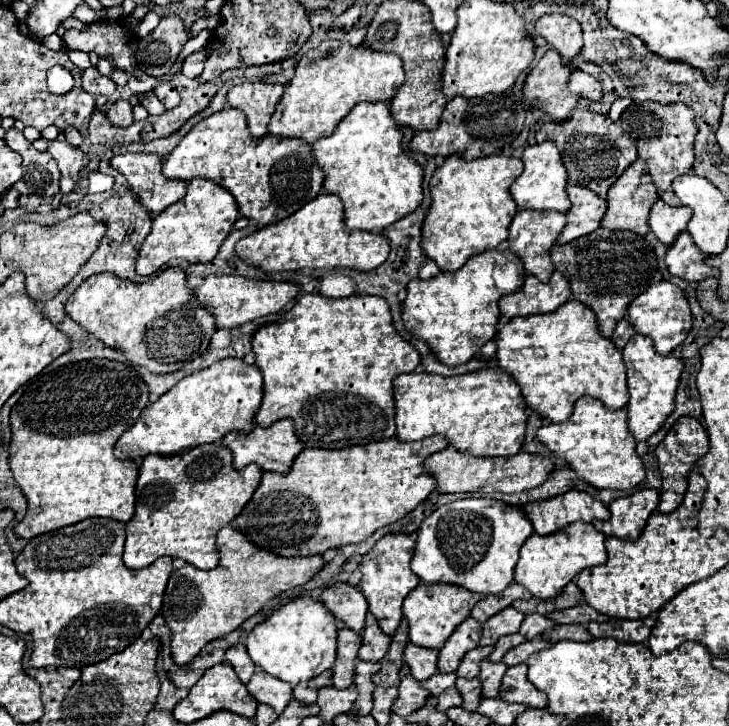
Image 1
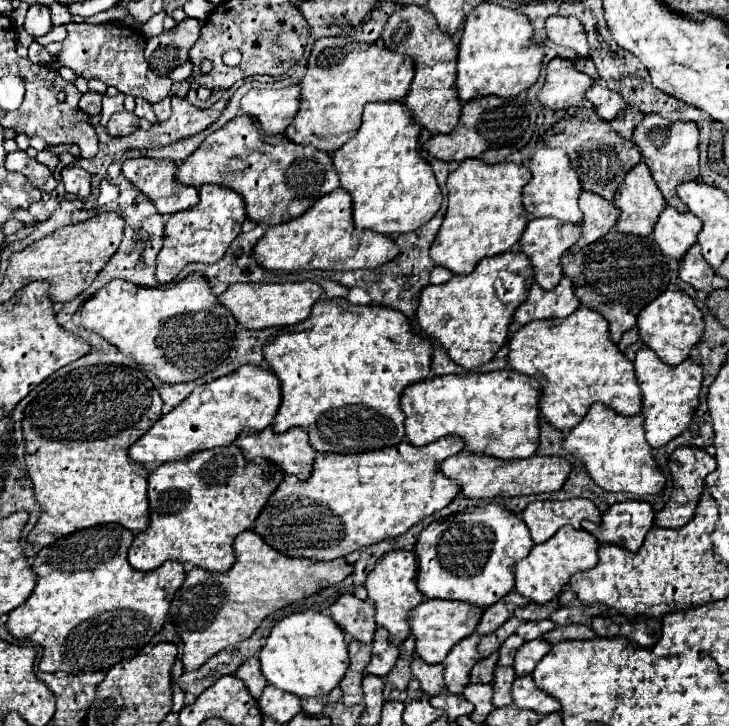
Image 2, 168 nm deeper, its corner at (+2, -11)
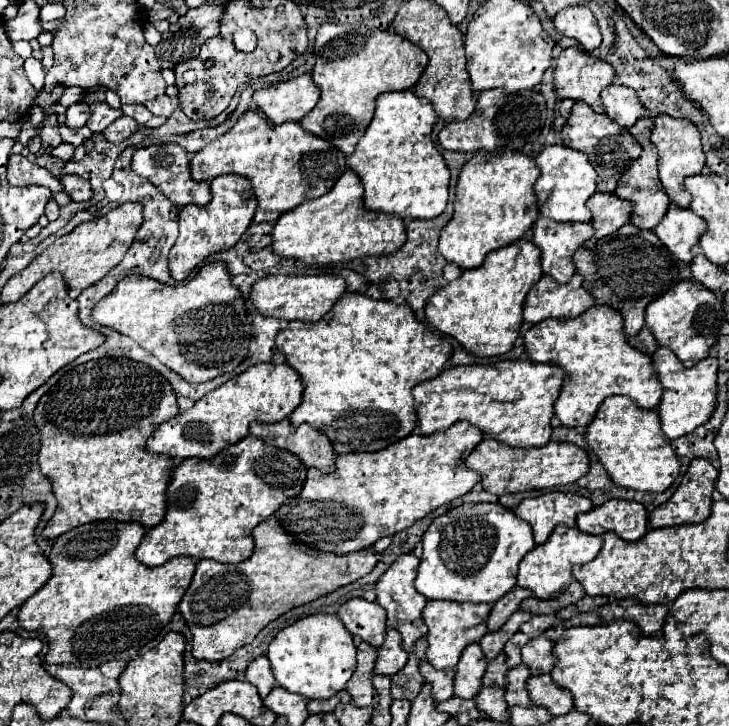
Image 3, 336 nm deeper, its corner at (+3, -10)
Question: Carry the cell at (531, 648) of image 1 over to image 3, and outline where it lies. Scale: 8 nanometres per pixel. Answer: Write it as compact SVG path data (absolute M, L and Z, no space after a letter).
M544 635L530 639L522 647L522 661L530 667L532 675L550 673L552 667L554 667L554 663L556 663L554 643L550 639L546 639Z

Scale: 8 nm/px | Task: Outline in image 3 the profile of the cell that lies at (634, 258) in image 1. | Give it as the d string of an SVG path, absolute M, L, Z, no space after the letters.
M624 225L616 233L600 239L594 249L580 247L574 253L576 273L584 277L584 289L596 297L596 303L618 309L624 317L624 333L638 335L644 327L644 309L650 301L664 295L680 281L678 259L660 243L654 231Z

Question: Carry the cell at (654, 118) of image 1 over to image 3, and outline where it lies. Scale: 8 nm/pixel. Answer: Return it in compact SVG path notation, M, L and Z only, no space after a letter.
M658 115L656 119L656 127L652 131L652 143L658 149L658 173L660 173L660 181L664 191L668 193L668 197L678 203L680 207L690 207L692 197L690 193L682 187L684 179L688 175L696 175L704 169L706 163L706 155L702 151L702 143L700 143L700 131L696 129L696 125L690 119L674 119L668 115Z

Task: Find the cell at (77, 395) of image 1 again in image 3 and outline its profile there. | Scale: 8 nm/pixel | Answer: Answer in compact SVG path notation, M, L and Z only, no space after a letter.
M102 329L106 343L88 357L78 357L74 363L62 367L50 379L50 391L42 395L34 411L34 421L42 433L42 449L38 455L42 473L52 481L58 509L46 529L44 539L56 539L62 533L100 519L138 521L144 527L158 525L166 515L166 487L170 485L174 459L168 455L154 455L146 451L146 439L154 429L180 413L174 389L150 365L156 359L132 339L114 329Z

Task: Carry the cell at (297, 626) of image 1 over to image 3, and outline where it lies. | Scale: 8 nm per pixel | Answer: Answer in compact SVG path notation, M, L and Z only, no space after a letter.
M310 615L282 629L268 647L272 673L280 687L308 699L328 699L342 691L356 669L356 645L336 615Z

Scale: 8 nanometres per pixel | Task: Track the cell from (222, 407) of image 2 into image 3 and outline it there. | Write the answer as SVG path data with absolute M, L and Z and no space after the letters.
M258 363L248 371L232 377L222 387L204 395L192 409L178 413L174 419L164 421L148 439L146 449L150 453L164 453L174 459L188 457L214 457L228 445L238 443L248 435L248 427L252 421L274 423L286 419L302 401L302 379L298 371L290 365L276 363Z

